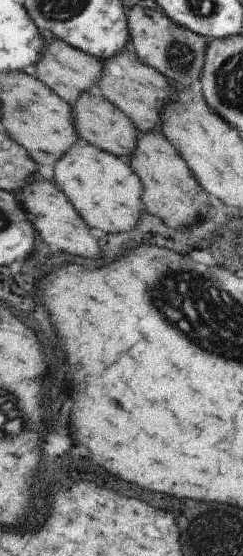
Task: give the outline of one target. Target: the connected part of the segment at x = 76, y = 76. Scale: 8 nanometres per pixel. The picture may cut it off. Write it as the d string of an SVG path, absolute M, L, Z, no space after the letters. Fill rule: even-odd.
M43 33L42 55L34 63L34 68L36 69L36 77L62 101L70 104L74 102L74 99L78 99L80 93L95 89L96 81L98 81L98 77L102 73L104 64L98 58L86 55L83 51L66 45L58 38Z

